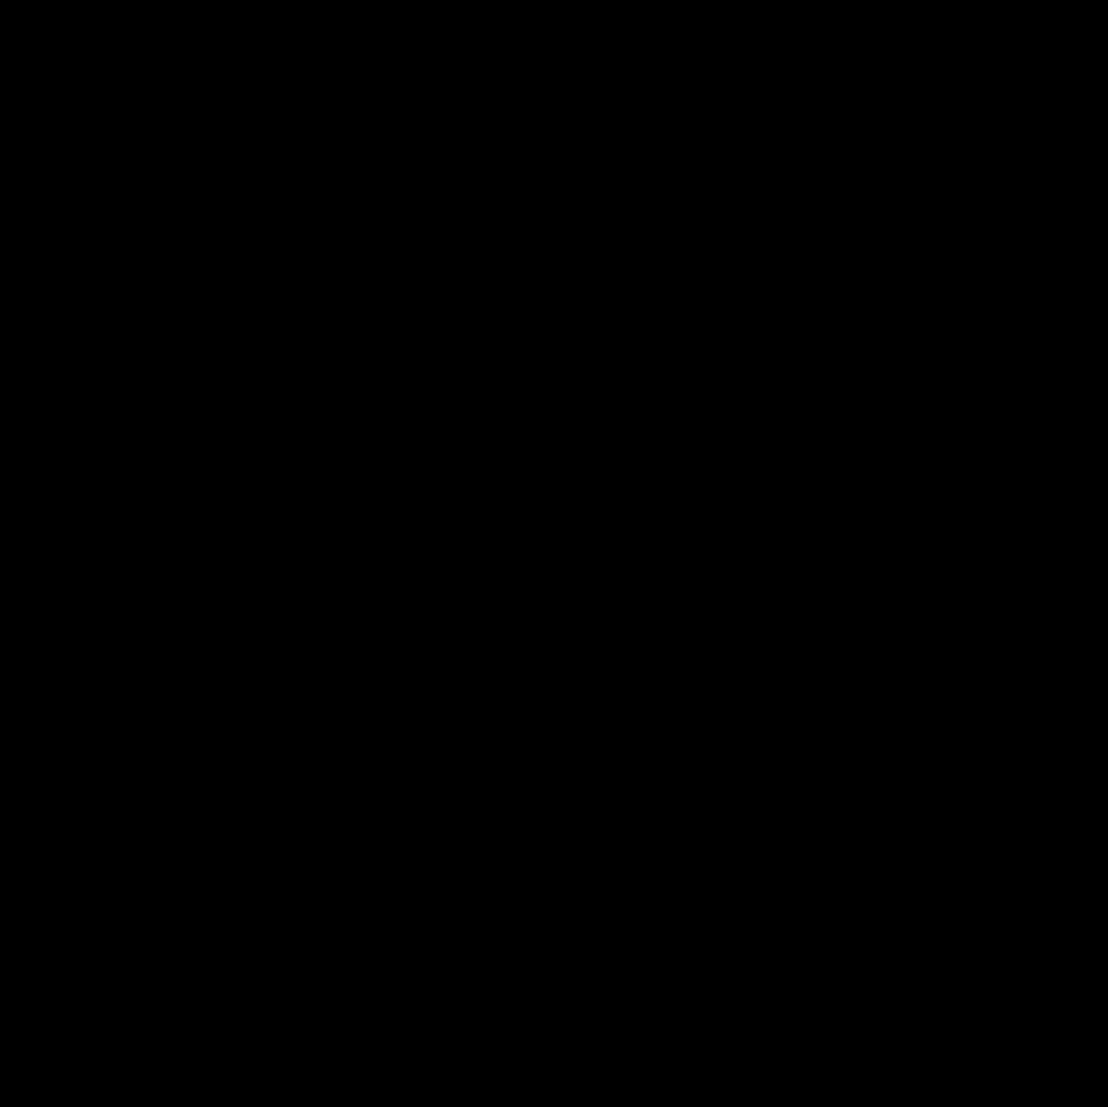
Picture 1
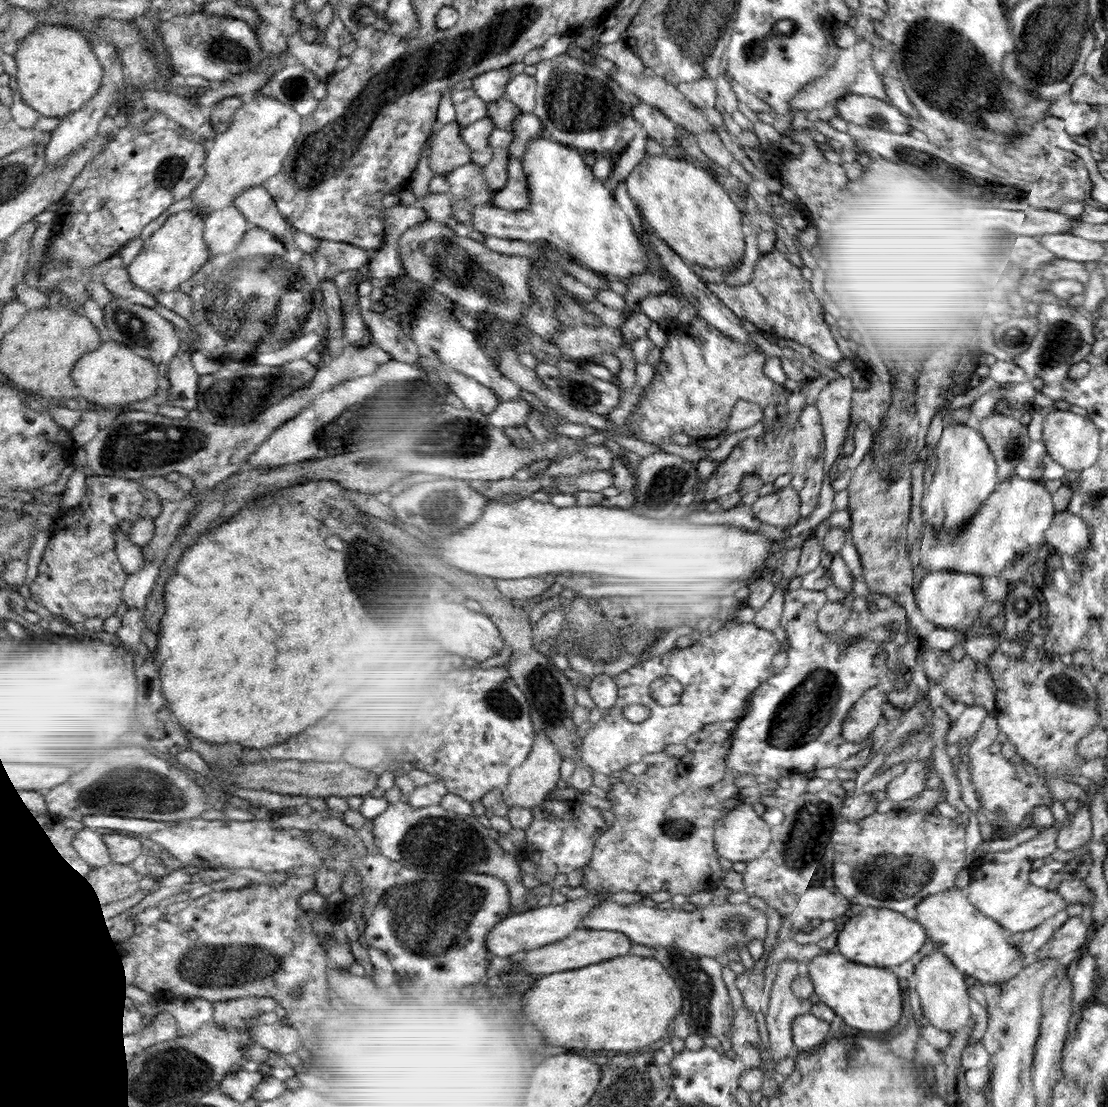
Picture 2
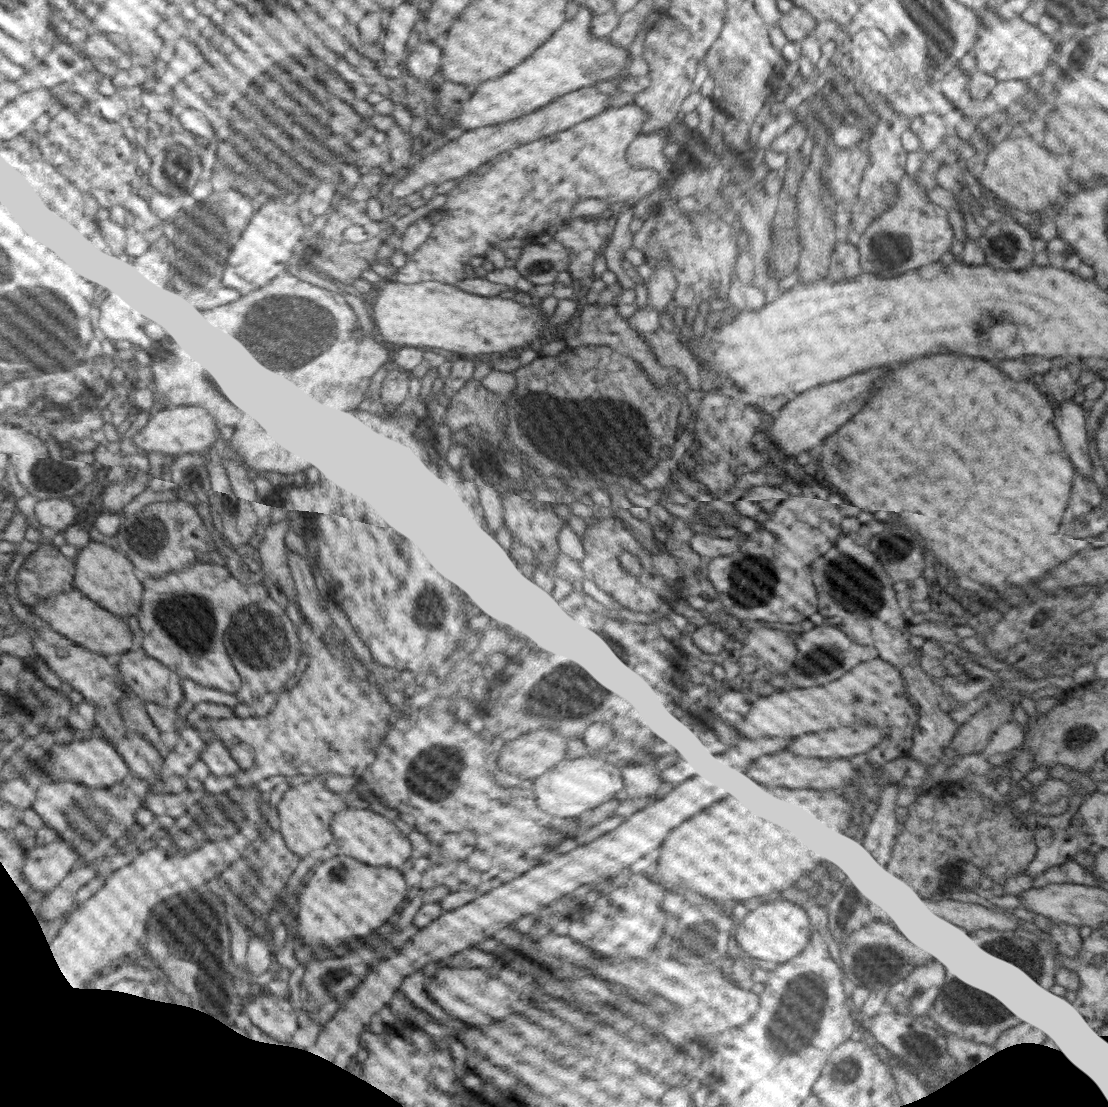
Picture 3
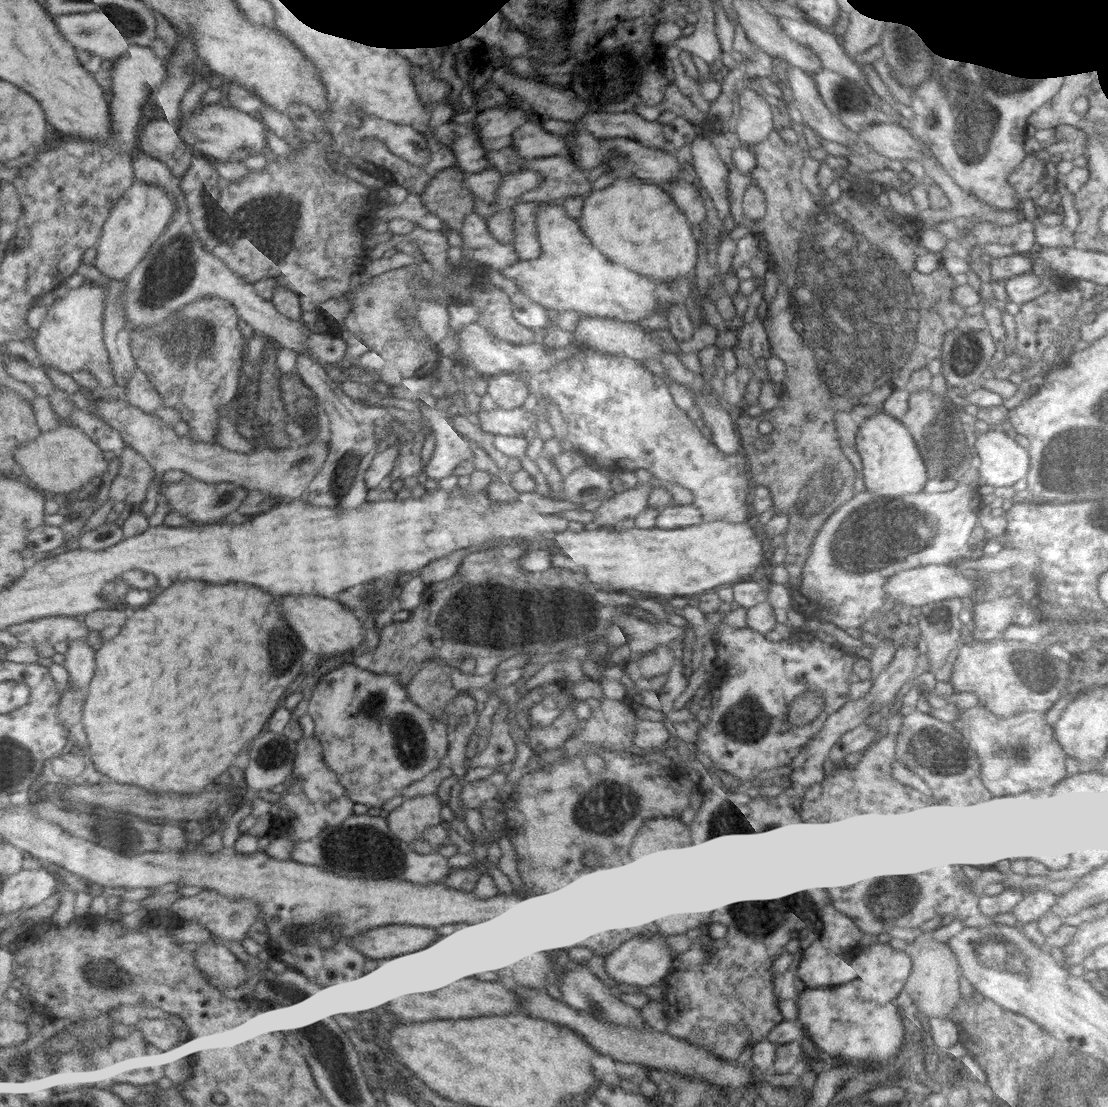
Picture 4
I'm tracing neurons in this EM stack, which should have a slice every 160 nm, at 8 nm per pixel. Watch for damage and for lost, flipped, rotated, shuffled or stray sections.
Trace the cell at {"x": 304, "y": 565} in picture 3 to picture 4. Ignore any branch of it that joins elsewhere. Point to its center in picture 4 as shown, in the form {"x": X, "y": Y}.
{"x": 856, "y": 741}

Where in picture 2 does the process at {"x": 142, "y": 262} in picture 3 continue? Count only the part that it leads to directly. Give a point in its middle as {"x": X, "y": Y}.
{"x": 1071, "y": 440}

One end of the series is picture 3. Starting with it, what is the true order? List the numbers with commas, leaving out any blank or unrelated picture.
3, 4, 2

